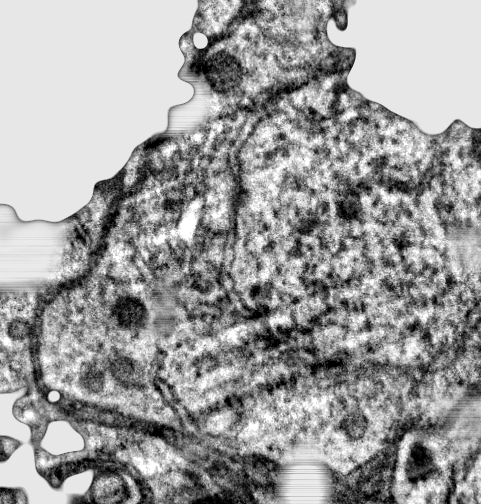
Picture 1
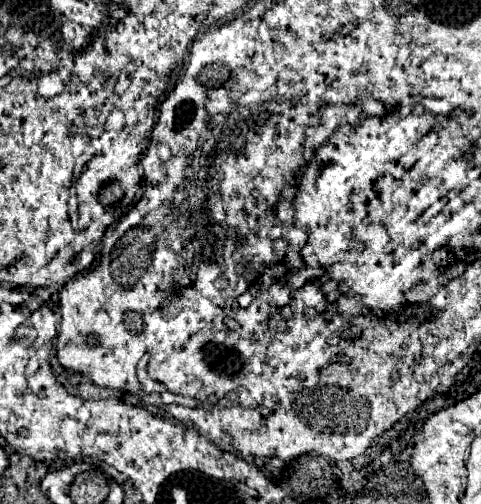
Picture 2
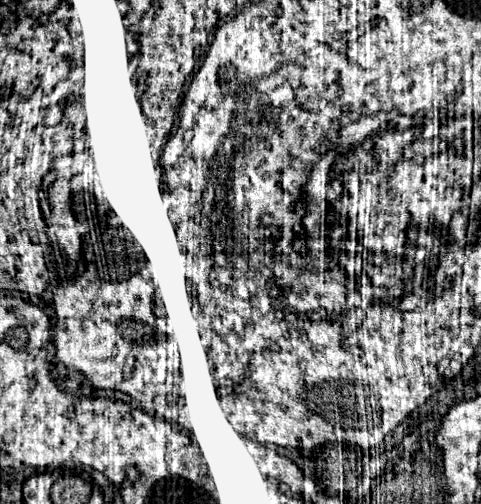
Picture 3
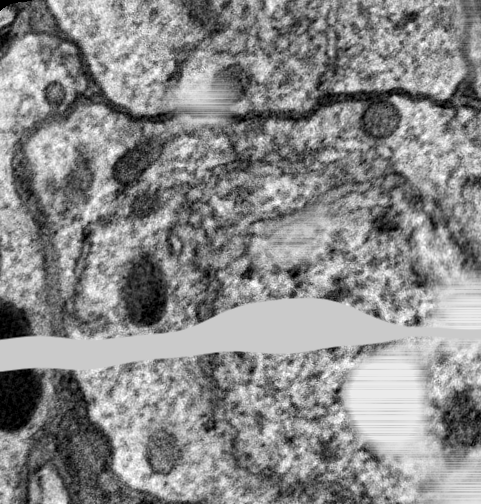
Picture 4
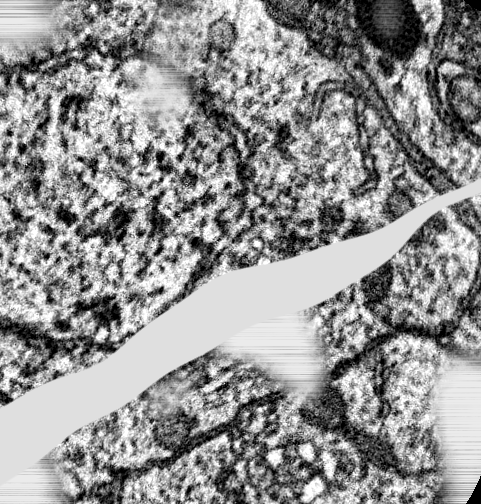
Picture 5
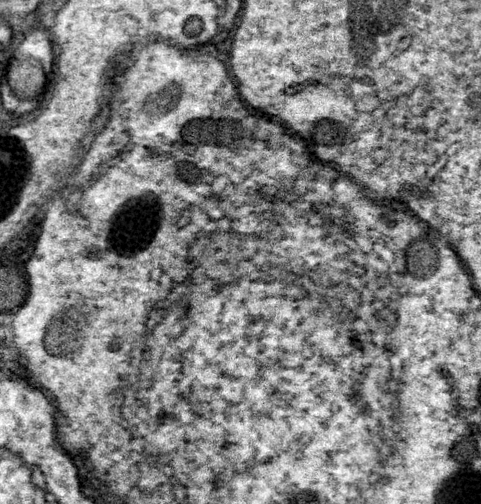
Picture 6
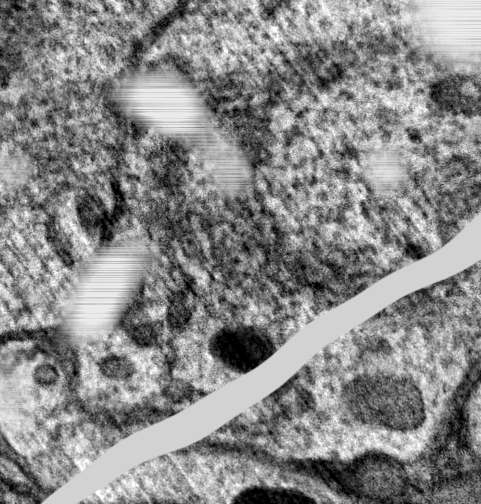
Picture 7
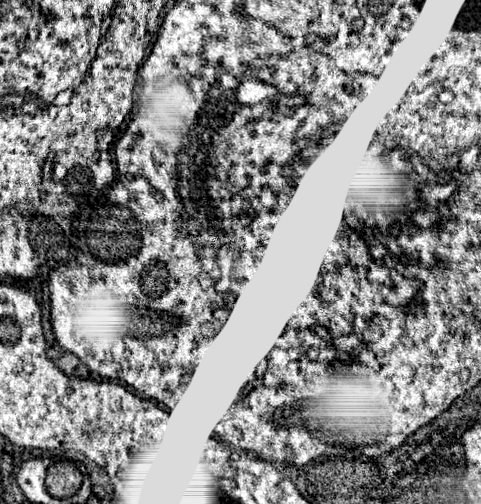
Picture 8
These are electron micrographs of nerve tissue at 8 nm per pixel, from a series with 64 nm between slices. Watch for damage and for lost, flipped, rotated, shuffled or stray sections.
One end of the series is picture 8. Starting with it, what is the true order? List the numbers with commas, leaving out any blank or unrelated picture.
8, 3, 2, 7, 6, 4, 5, 1

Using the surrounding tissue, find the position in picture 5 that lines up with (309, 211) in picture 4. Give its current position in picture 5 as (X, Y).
(178, 286)

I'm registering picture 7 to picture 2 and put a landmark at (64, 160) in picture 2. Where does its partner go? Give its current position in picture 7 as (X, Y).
(41, 197)

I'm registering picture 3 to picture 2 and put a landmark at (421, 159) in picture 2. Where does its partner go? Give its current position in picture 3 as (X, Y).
(442, 153)

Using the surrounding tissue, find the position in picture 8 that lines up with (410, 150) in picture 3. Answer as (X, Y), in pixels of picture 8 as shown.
(400, 160)

